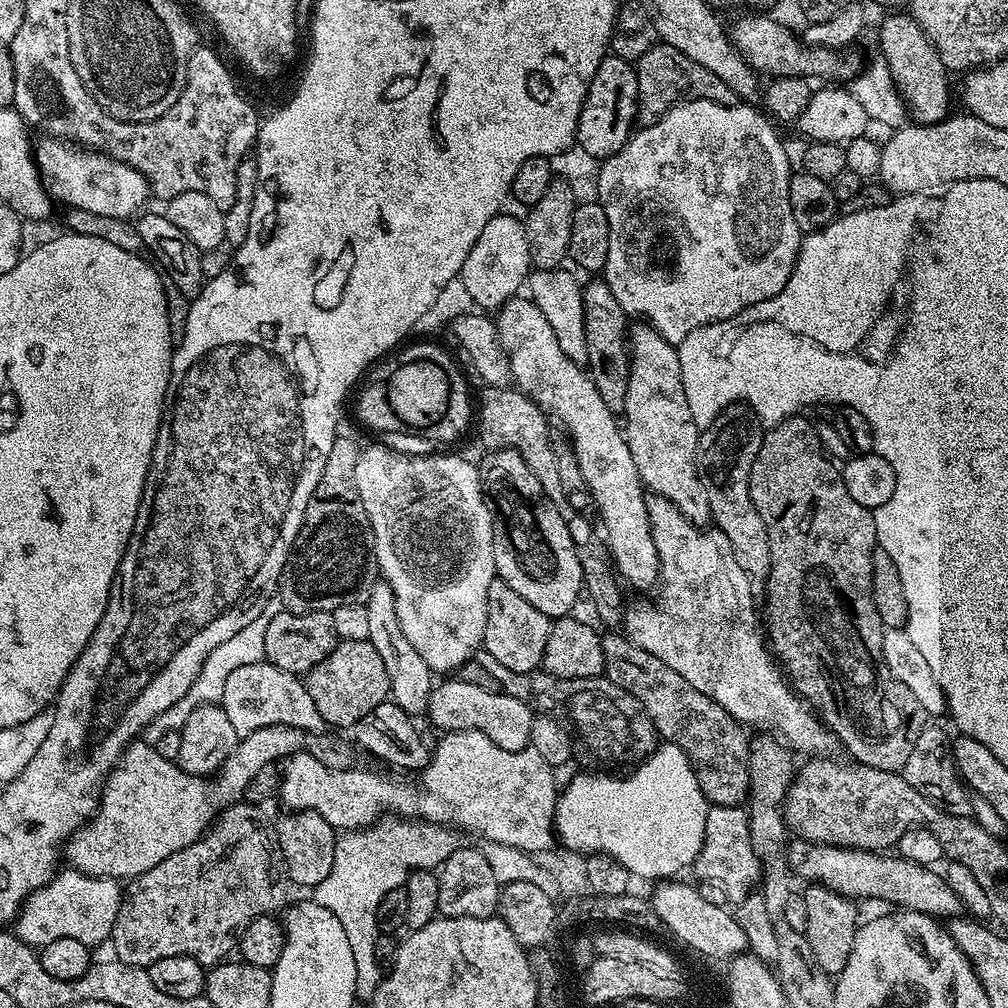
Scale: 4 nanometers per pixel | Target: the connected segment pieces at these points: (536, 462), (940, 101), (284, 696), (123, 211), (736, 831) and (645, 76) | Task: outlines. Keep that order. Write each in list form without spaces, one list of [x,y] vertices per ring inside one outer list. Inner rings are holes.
[[[488,386],[478,398],[478,420],[480,416],[480,440],[488,450],[497,448],[513,448],[534,470],[534,478],[542,482],[545,497],[553,504],[560,506],[565,503],[562,485],[558,478],[558,462],[551,448],[548,437],[550,429],[549,417],[523,392],[512,386]]]
[[[896,10],[880,24],[880,52],[884,65],[890,70],[896,89],[904,100],[907,115],[918,124],[937,124],[947,120],[948,76],[942,58],[935,46],[926,38],[918,22],[910,14]]]
[[[265,660],[234,670],[226,678],[220,705],[240,738],[270,725],[282,724],[288,728],[302,729],[306,734],[320,734],[326,728],[305,681],[297,673],[279,670]]]
[[[44,138],[41,144],[35,145],[34,155],[36,166],[46,181],[49,193],[68,208],[81,208],[90,210],[90,214],[128,220],[135,217],[145,207],[143,204],[150,200],[148,180],[138,174],[138,170],[114,158],[103,156],[100,152],[59,138]]]
[[[714,804],[706,814],[704,845],[694,865],[696,880],[714,883],[726,890],[729,901],[739,902],[751,896],[762,879],[760,860],[752,845],[748,829],[748,813],[740,806]]]
[[[658,42],[642,58],[635,61],[636,77],[638,78],[638,110],[636,119],[641,125],[658,122],[677,104],[689,100],[713,100],[722,106],[734,107],[738,104],[734,90],[718,78],[718,74],[710,74],[706,66],[698,66],[694,58],[686,58],[682,50],[674,50],[674,46]]]

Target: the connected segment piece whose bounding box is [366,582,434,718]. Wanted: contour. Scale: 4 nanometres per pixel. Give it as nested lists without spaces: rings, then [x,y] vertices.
[[[377,583],[376,589],[366,601],[366,607],[370,618],[370,634],[367,641],[374,646],[374,650],[378,650],[378,655],[382,658],[382,666],[386,666],[391,703],[396,704],[413,718],[423,717],[428,696],[434,687],[434,673],[426,666],[426,662],[422,662],[422,654],[418,654],[418,650],[410,646],[406,634],[402,634],[402,626],[398,622],[398,614],[394,606],[394,594],[388,589],[387,584]]]

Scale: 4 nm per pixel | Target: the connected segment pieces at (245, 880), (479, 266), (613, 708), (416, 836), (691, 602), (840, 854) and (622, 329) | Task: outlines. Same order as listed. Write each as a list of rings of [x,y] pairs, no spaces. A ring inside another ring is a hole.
[[[247,802],[229,804],[200,839],[178,850],[178,854],[170,854],[170,858],[158,862],[154,870],[146,870],[146,874],[135,877],[127,885],[110,937],[110,945],[116,951],[113,952],[115,959],[148,969],[158,962],[158,958],[189,956],[199,964],[215,966],[231,957],[228,956],[231,952],[233,955],[240,943],[240,935],[250,922],[254,922],[254,918],[271,916],[285,907],[286,876],[282,871],[282,857],[273,825],[270,820],[268,824],[260,811],[257,805]]]
[[[503,215],[490,218],[482,229],[478,242],[474,242],[470,254],[466,254],[466,262],[458,277],[464,283],[468,296],[480,310],[499,310],[508,300],[517,295],[516,292],[525,287],[530,269],[533,267],[530,246],[526,242],[524,220]]]
[[[494,662],[490,669],[501,691],[512,698],[518,698],[533,711],[543,709],[542,700],[550,706],[565,705],[585,746],[604,762],[632,766],[655,751],[658,737],[648,712],[632,694],[607,680],[607,677],[560,679],[543,670],[518,674],[498,662]]]
[[[380,818],[367,828],[348,830],[337,839],[334,866],[330,874],[318,882],[314,899],[318,906],[326,906],[342,927],[354,953],[356,995],[361,1001],[371,1001],[382,979],[378,958],[374,958],[374,942],[381,935],[375,914],[378,904],[395,888],[403,888],[408,875],[418,868],[448,856],[458,846],[457,833],[443,824],[430,824],[419,818]]]
[[[652,494],[647,497],[647,502],[648,517],[650,518],[650,526],[654,534],[654,548],[658,550],[658,562],[660,563],[660,579],[658,581],[658,593],[660,592],[660,597],[653,604],[629,603],[625,607],[624,623],[622,625],[623,635],[633,640],[638,646],[642,646],[642,650],[654,654],[654,658],[662,658],[662,662],[666,662],[666,666],[670,666],[670,670],[678,670],[678,674],[682,674],[682,678],[686,678],[686,682],[690,682],[690,686],[694,686],[694,690],[702,690],[702,694],[706,694],[706,698],[718,702],[718,706],[722,706],[722,710],[726,710],[735,720],[739,720],[741,724],[747,726],[749,729],[767,730],[769,733],[775,734],[783,743],[788,745],[793,753],[799,754],[801,752],[804,758],[835,757],[837,755],[836,748],[838,752],[836,737],[828,731],[820,718],[813,712],[813,709],[801,697],[796,695],[795,691],[790,687],[789,681],[782,675],[777,661],[773,659],[769,649],[766,647],[766,640],[762,635],[761,625],[760,628],[756,625],[756,616],[758,620],[757,601],[753,600],[750,594],[750,582],[746,582],[746,574],[742,574],[742,569],[738,567],[738,562],[734,562],[734,549],[730,546],[726,534],[719,532],[715,526],[703,528],[693,524],[691,520],[682,515],[666,498]]]
[[[796,838],[787,845],[786,855],[788,865],[799,879],[801,876],[802,879],[808,880],[804,882],[809,885],[820,884],[823,888],[829,888],[843,896],[855,898],[857,901],[885,900],[886,903],[892,904],[888,906],[895,906],[900,910],[925,912],[927,916],[937,918],[956,918],[964,912],[964,904],[958,898],[958,894],[944,881],[944,877],[939,871],[924,868],[909,860],[901,860],[896,854],[861,852],[858,848],[835,848],[829,844],[809,844],[806,840]]]
[[[592,278],[589,284],[583,285],[582,306],[584,307],[584,329],[586,330],[586,354],[588,363],[586,371],[596,384],[598,394],[602,394],[602,402],[610,406],[610,410],[620,414],[626,402],[626,386],[630,374],[630,320],[618,306],[618,298],[610,294],[610,286],[602,278]]]

